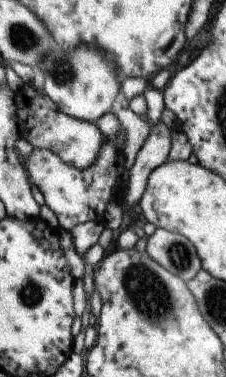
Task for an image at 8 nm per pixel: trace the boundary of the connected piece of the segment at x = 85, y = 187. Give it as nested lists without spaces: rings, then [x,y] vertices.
[[[119,129],[112,139],[104,138],[95,160],[84,169],[65,164],[52,150],[45,148],[33,147],[26,159],[22,160],[29,182],[41,192],[44,204],[55,214],[59,228],[69,233],[75,225],[102,221],[104,206],[115,194],[117,180],[120,180],[125,137],[125,131]]]

